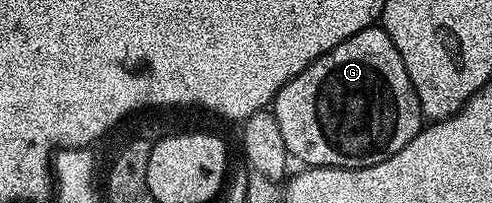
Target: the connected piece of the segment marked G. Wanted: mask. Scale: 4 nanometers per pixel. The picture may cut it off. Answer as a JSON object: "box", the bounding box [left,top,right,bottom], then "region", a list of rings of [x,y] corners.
{"box":[271,24,423,170],"region":[[[380,24],[363,28],[363,32],[355,32],[355,36],[343,40],[343,44],[331,48],[331,52],[320,54],[308,68],[303,72],[299,72],[299,76],[295,76],[277,93],[276,98],[271,103],[271,113],[273,113],[275,120],[279,124],[279,132],[283,132],[283,144],[287,144],[290,155],[296,161],[298,158],[299,161],[305,162],[301,164],[306,167],[338,166],[344,170],[354,170],[355,168],[374,166],[391,156],[395,156],[395,152],[399,152],[399,148],[406,146],[423,129],[421,105],[415,96],[415,88],[411,84],[411,76],[407,76],[407,68],[403,64],[403,56],[399,56],[399,48],[395,48],[395,44],[391,44],[391,36],[387,36],[385,27]]]}

